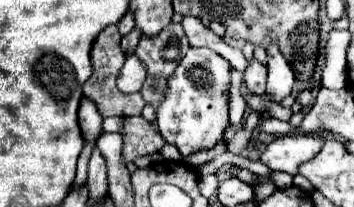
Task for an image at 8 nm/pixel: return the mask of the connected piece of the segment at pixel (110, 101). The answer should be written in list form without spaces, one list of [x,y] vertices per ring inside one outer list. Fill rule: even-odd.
[[[108,25],[94,41],[92,45],[92,51],[90,51],[90,59],[92,59],[92,75],[90,79],[84,83],[82,87],[82,93],[84,97],[88,97],[90,101],[96,103],[98,111],[102,117],[132,117],[132,115],[140,115],[142,113],[142,107],[144,107],[144,99],[140,93],[132,93],[132,95],[126,95],[122,93],[118,87],[116,87],[116,77],[126,61],[126,55],[122,53],[120,49],[120,39],[122,35],[118,33],[118,27],[116,25]]]

